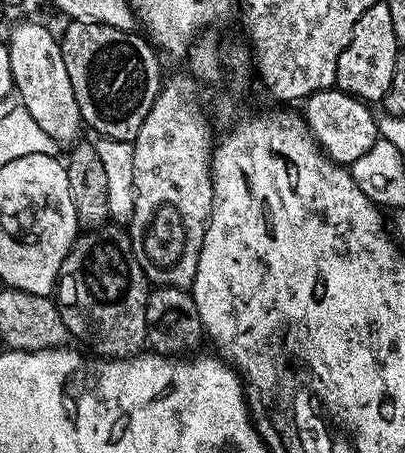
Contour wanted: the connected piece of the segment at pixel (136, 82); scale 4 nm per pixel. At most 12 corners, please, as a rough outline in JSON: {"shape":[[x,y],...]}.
{"shape":[[70,20],[59,40],[81,120],[133,141],[161,94],[140,32]]}

